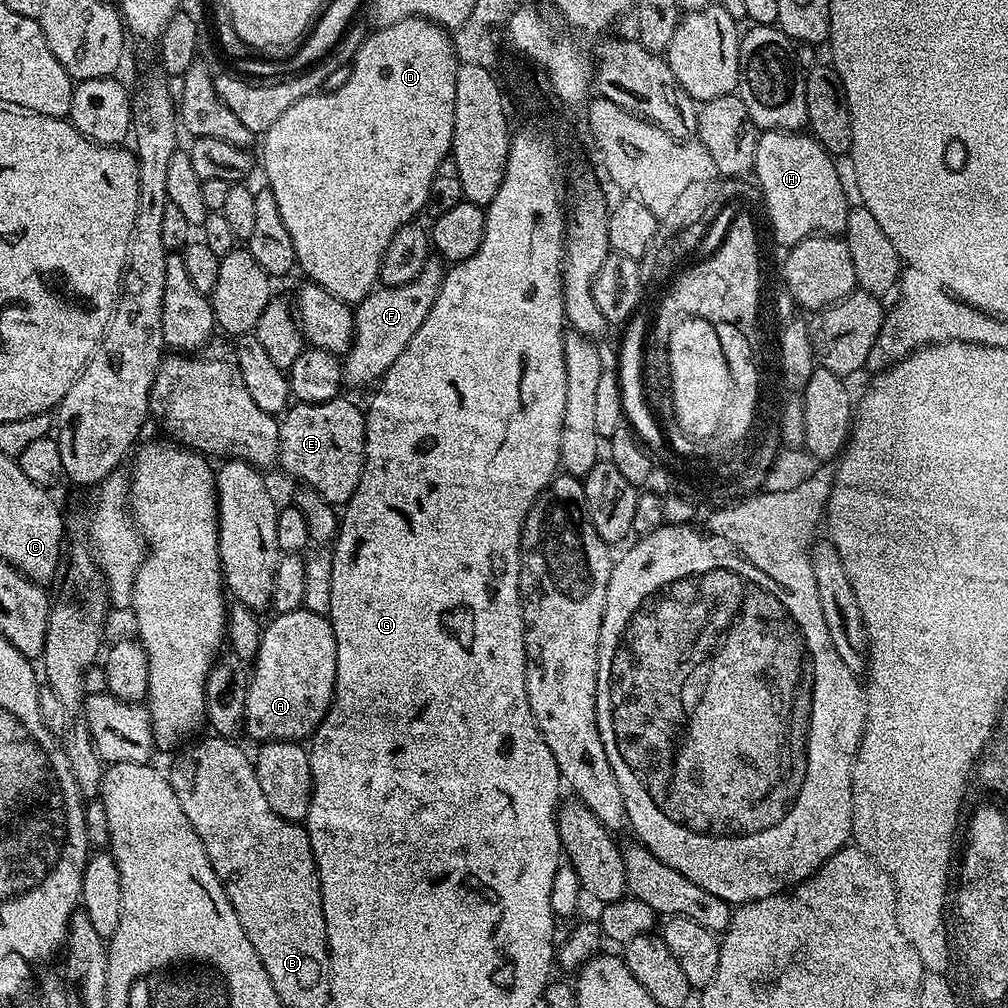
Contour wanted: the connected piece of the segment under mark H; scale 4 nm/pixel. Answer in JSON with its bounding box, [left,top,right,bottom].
[755,131,850,246]

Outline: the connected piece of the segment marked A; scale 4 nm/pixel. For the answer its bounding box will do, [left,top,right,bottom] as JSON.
[244,607,338,742]

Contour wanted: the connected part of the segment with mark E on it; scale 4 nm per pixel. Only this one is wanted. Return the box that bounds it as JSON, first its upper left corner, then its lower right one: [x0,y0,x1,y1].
[279,398,364,506]

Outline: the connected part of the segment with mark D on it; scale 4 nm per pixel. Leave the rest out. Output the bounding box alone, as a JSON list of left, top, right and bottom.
[263,16,458,305]

